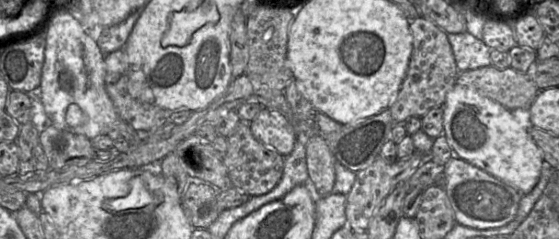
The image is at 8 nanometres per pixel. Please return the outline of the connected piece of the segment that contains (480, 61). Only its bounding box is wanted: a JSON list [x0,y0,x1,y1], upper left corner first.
[447,32,492,72]

